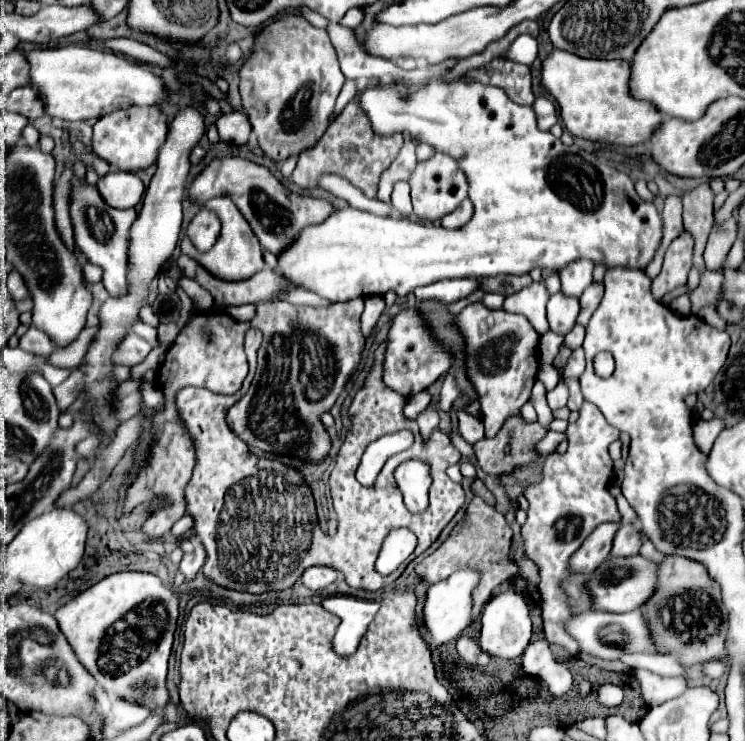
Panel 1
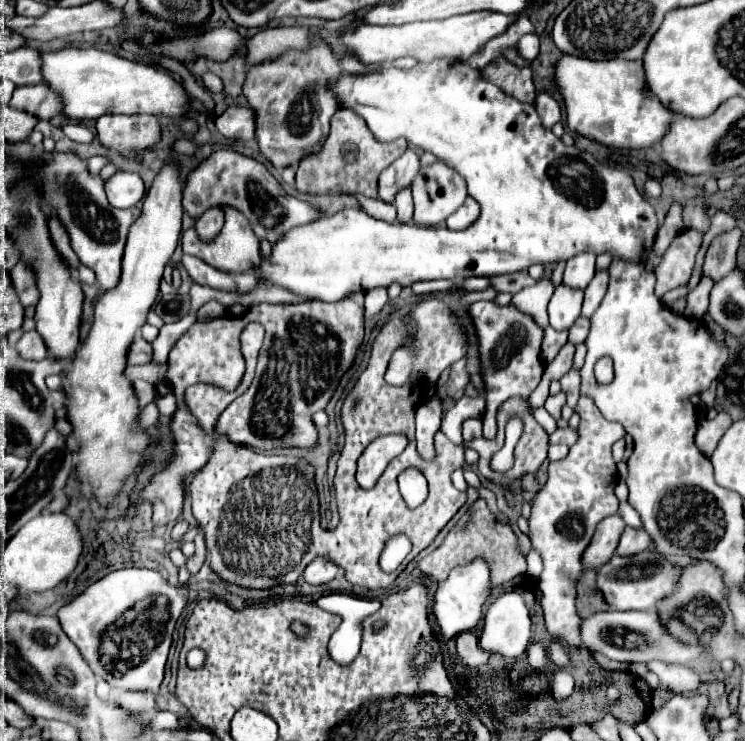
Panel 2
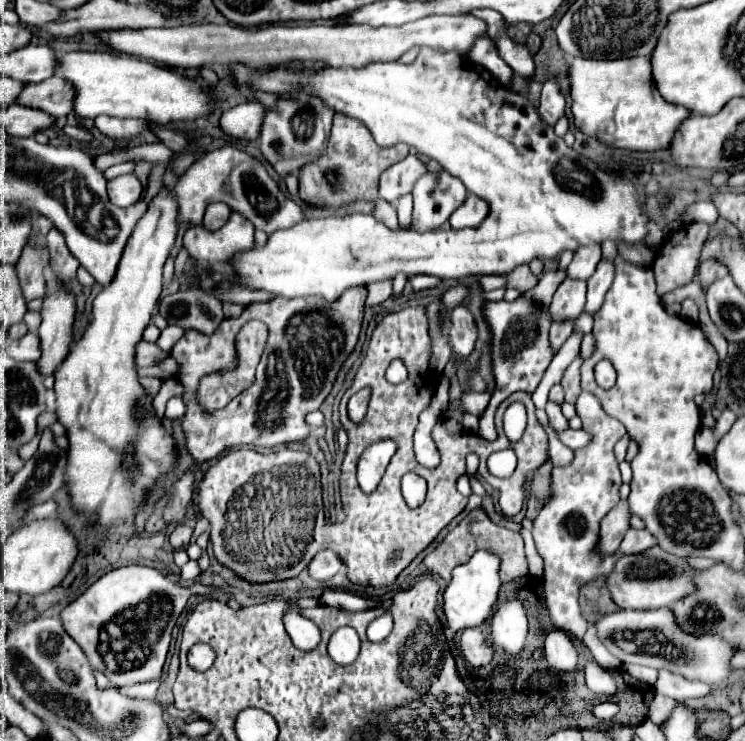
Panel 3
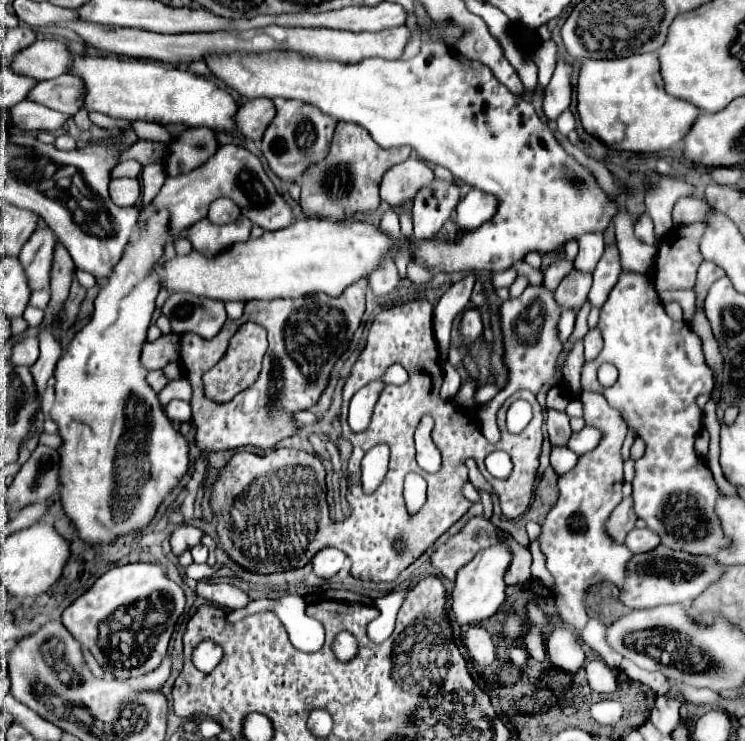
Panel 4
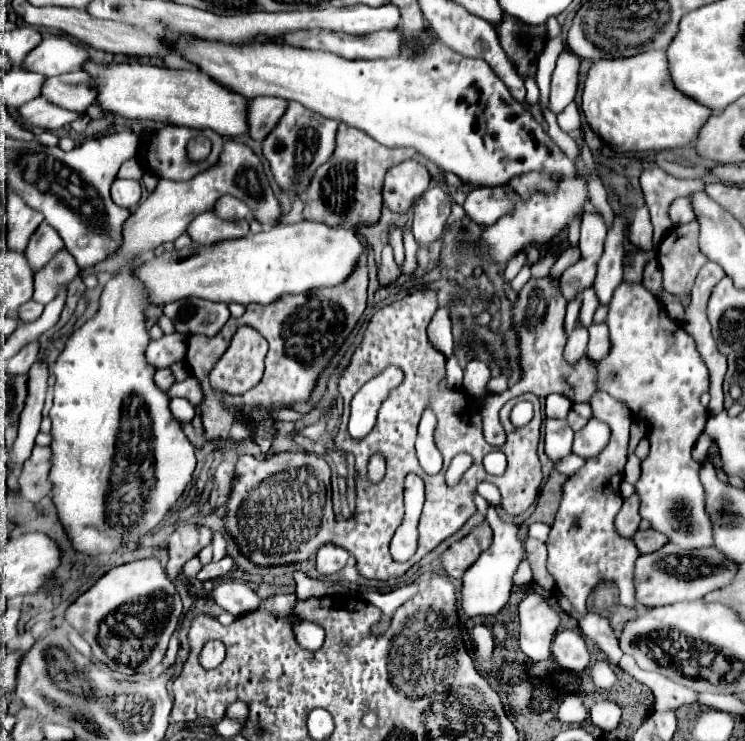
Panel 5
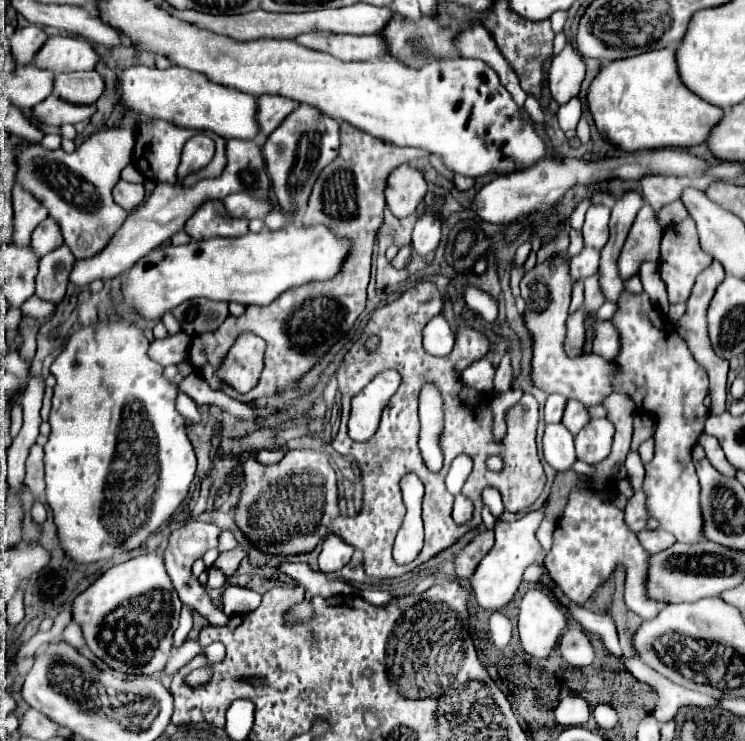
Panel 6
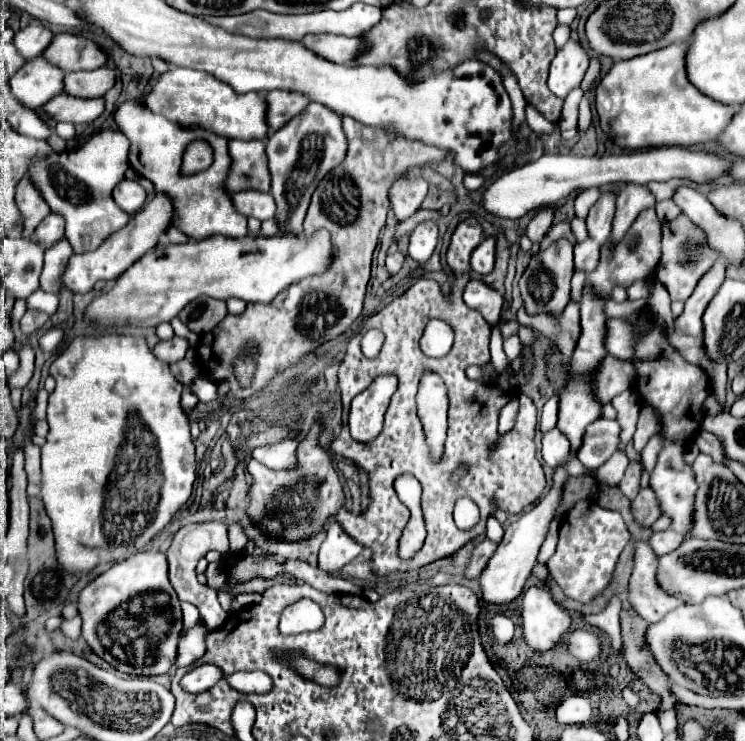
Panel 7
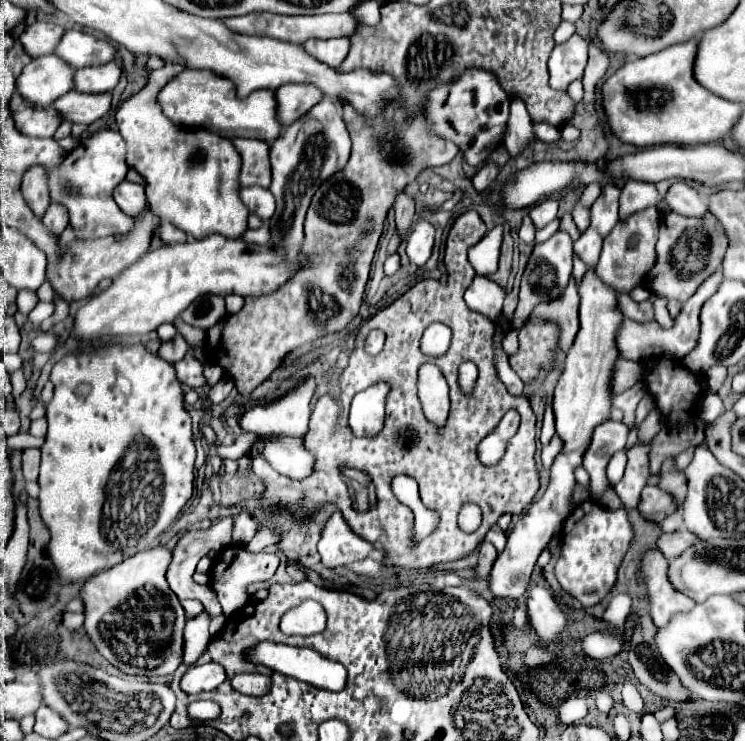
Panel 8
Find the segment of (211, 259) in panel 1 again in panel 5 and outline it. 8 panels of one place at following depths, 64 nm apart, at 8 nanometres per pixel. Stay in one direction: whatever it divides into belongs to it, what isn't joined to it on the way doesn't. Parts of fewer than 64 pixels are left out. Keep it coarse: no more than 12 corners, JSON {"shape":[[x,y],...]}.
{"shape":[[214,210],[188,224],[196,244],[212,244],[248,234],[248,220],[226,222]]}

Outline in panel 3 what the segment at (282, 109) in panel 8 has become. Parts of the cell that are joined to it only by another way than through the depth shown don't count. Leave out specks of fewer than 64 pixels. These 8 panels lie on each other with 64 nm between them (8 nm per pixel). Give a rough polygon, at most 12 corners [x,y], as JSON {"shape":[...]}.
{"shape":[[258,100],[226,110],[220,126],[234,138],[256,140],[268,110]]}

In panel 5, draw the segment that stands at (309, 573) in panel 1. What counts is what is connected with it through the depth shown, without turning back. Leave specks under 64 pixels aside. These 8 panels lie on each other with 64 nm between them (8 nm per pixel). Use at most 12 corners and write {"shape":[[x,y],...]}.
{"shape":[[336,544],[318,550],[320,574],[336,574],[348,562],[350,552]]}

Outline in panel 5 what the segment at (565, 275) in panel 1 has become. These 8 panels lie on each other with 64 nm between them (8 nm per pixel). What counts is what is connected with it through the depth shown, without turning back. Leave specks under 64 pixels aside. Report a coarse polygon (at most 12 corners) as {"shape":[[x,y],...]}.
{"shape":[[598,210],[582,218],[582,258],[598,258],[604,252],[606,222]]}

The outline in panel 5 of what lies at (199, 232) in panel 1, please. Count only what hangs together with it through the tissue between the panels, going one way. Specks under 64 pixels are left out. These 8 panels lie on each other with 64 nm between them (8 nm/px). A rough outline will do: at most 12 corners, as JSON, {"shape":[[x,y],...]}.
{"shape":[[220,198],[214,212],[226,220],[242,220],[252,210],[240,198]]}

